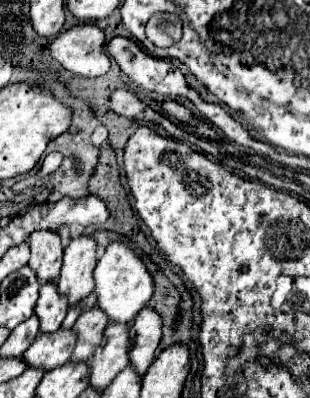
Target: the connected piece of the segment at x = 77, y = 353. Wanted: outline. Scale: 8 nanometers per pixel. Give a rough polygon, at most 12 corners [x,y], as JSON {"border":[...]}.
{"border":[[96,306],[82,312],[70,360],[88,362],[108,318]]}

